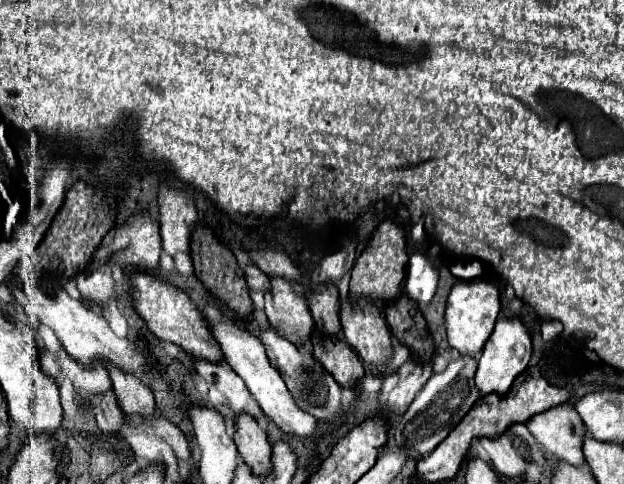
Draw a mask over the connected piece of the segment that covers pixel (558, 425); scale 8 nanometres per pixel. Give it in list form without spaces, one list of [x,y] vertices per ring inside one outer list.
[[[561,404],[549,408],[547,412],[529,418],[525,426],[535,436],[535,440],[553,456],[573,466],[585,464],[585,456],[581,452],[581,438],[587,434],[587,430],[573,406]]]

